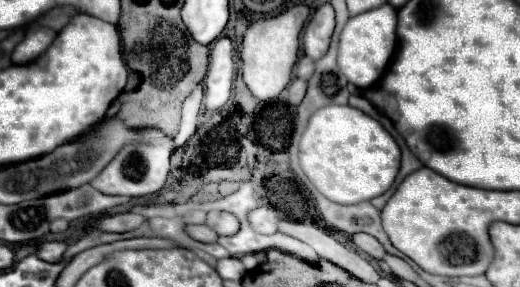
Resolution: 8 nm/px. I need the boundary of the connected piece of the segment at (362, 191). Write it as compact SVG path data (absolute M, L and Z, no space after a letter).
M352 106L316 110L300 138L300 168L320 194L338 204L358 204L384 194L400 168L400 148L380 122Z

